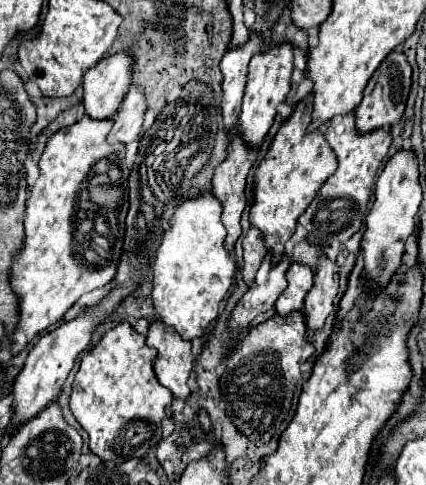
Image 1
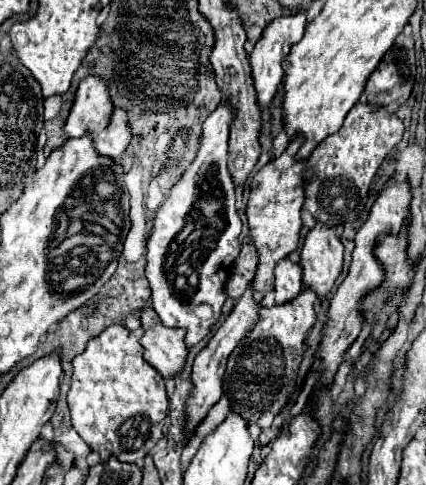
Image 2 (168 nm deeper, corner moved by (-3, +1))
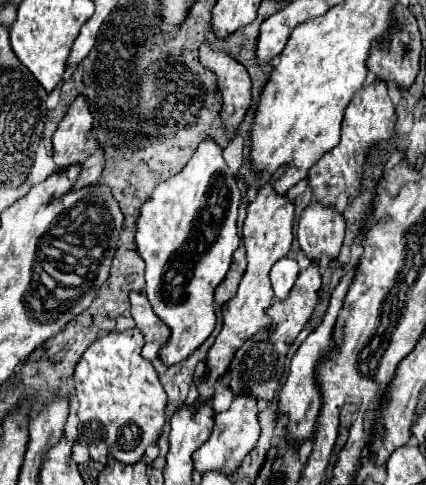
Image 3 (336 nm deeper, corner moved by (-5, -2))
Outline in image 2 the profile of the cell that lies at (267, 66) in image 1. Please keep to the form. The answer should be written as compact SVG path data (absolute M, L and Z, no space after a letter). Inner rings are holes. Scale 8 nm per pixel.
M300 11L296 15L288 15L288 17L280 17L274 19L272 23L268 23L268 27L262 33L262 39L256 43L254 51L250 53L250 67L252 67L252 79L254 79L254 89L256 89L256 99L258 105L268 109L278 93L278 85L284 79L284 59L288 57L290 49L294 43L298 43L304 35L304 27L306 27L306 11Z

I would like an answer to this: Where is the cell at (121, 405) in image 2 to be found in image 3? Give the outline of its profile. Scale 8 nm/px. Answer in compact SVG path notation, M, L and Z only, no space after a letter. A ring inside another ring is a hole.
M130 328L128 332L110 332L86 348L74 370L76 396L80 404L80 440L88 442L92 460L106 462L106 456L112 454L124 464L134 464L160 436L164 426L166 392L154 366L140 356L142 346L144 338L138 328Z

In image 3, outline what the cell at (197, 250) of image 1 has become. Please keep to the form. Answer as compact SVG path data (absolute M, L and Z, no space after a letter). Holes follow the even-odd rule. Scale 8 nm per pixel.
M204 140L192 160L186 164L186 168L180 174L158 184L140 208L134 242L136 252L146 264L146 284L142 292L148 296L158 318L170 328L170 338L160 350L160 360L164 366L174 366L186 360L212 334L216 326L212 292L226 276L232 254L240 246L240 236L236 230L238 202L240 190L236 186L234 174L228 170L222 158L222 148L214 140Z

